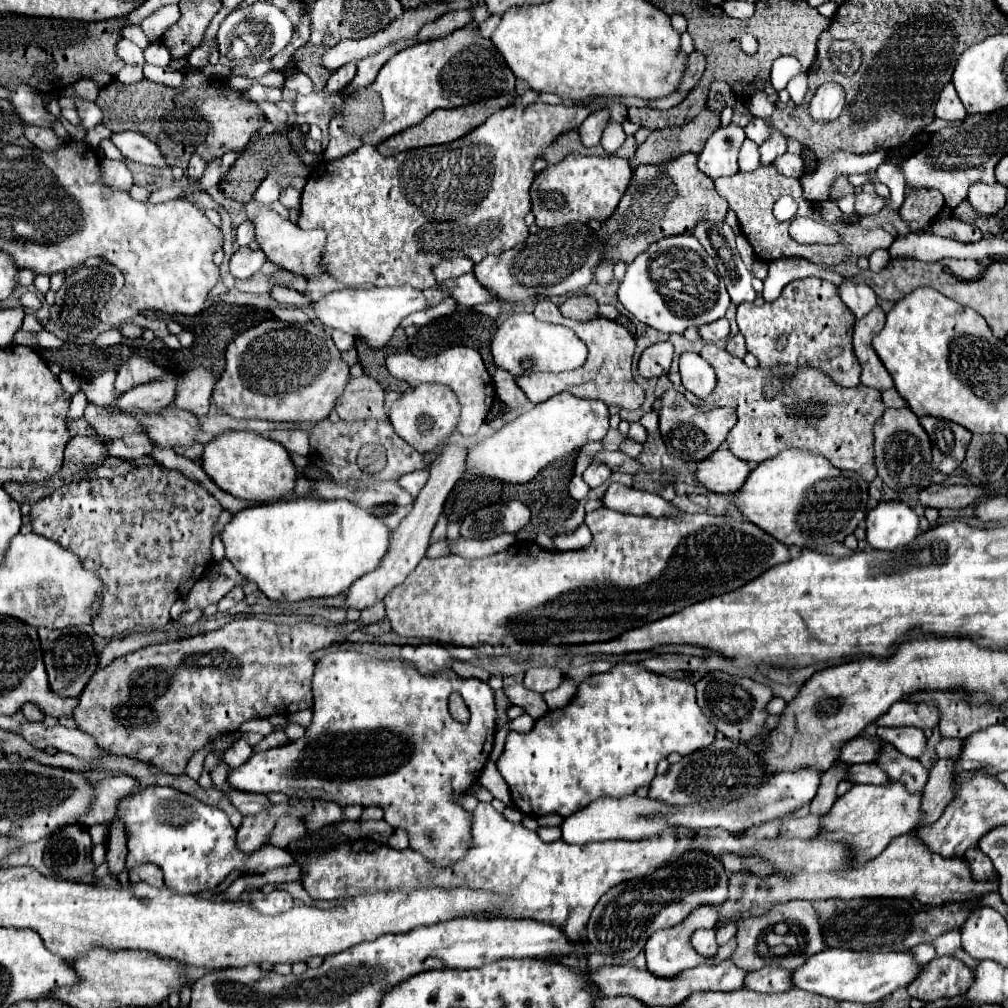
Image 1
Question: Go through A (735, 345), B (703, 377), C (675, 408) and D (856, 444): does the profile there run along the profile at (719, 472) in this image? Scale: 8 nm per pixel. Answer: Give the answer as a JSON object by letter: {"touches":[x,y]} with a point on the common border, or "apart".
{"A":"apart","B":"apart","C":{"touches":[711,453]},"D":{"touches":[737,456]}}

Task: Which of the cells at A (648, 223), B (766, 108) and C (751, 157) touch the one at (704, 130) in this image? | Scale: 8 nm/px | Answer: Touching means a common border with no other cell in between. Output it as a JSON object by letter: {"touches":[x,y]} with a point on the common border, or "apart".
{"A":{"touches":[667,161]},"B":"apart","C":"apart"}

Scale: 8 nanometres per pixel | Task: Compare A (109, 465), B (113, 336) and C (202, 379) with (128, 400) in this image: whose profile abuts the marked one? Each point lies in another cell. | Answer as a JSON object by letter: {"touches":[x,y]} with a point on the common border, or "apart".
{"A":"apart","B":"apart","C":{"touches":[175,390]}}

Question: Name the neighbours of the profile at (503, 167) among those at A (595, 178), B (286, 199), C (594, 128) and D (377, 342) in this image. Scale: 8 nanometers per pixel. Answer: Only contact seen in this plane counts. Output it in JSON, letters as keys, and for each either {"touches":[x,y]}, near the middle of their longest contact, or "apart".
{"A":{"touches":[530,194]},"B":{"touches":[300,199]},"C":{"touches":[583,121]},"D":{"touches":[404,284]}}

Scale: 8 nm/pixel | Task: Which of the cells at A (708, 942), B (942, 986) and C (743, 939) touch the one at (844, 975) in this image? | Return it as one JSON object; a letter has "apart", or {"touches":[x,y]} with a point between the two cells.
{"A":"apart","B":{"touches":[917,977]},"C":{"touches":[807,959]}}

